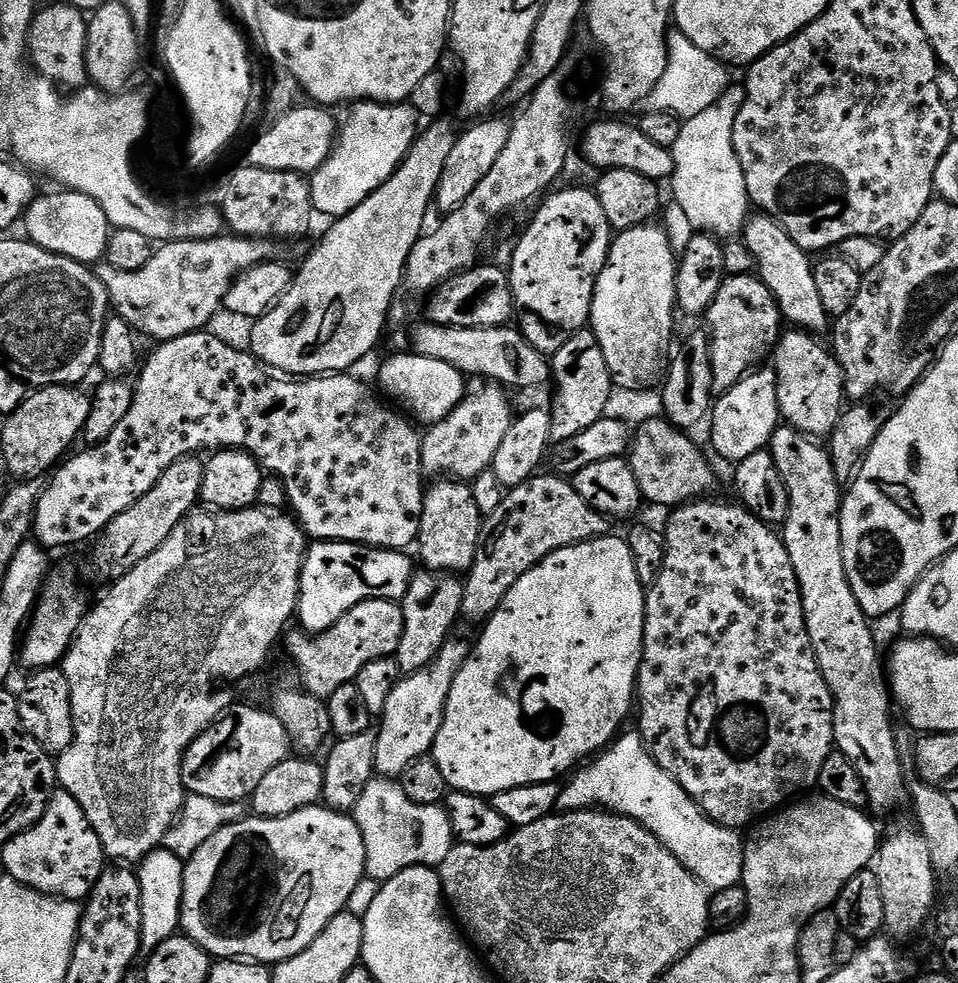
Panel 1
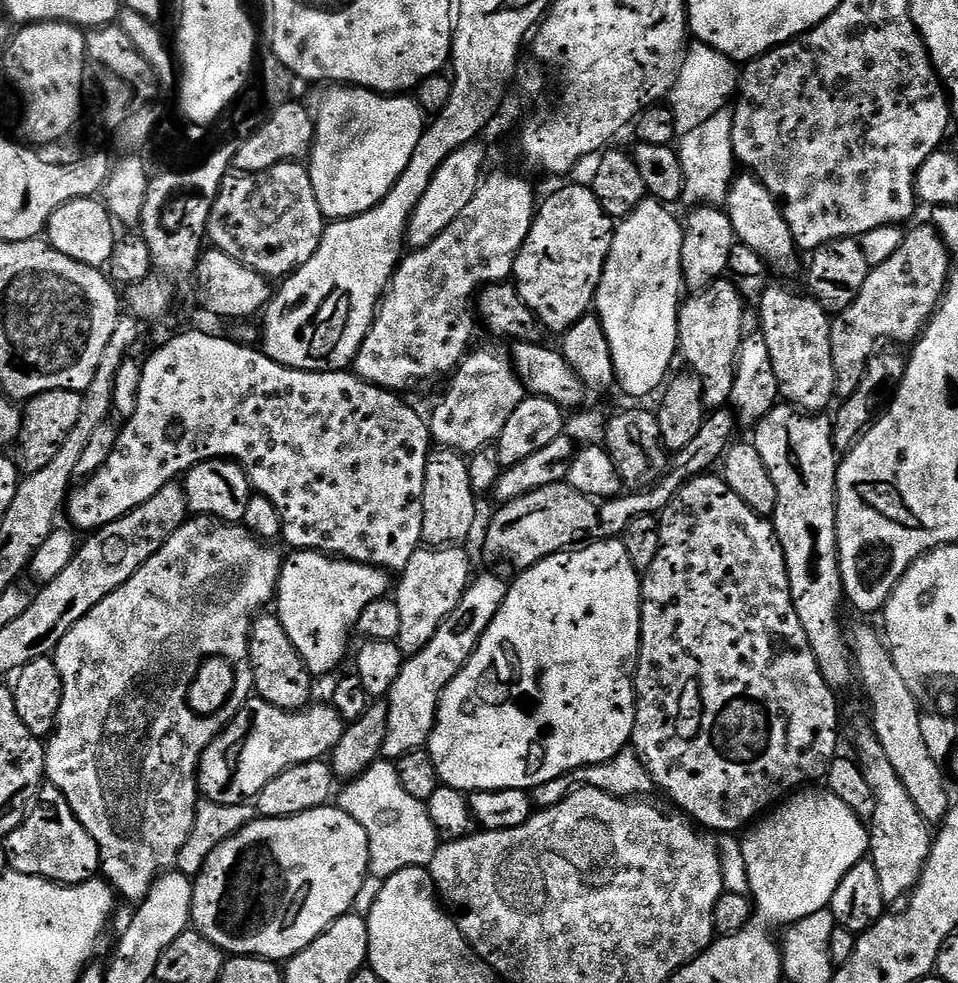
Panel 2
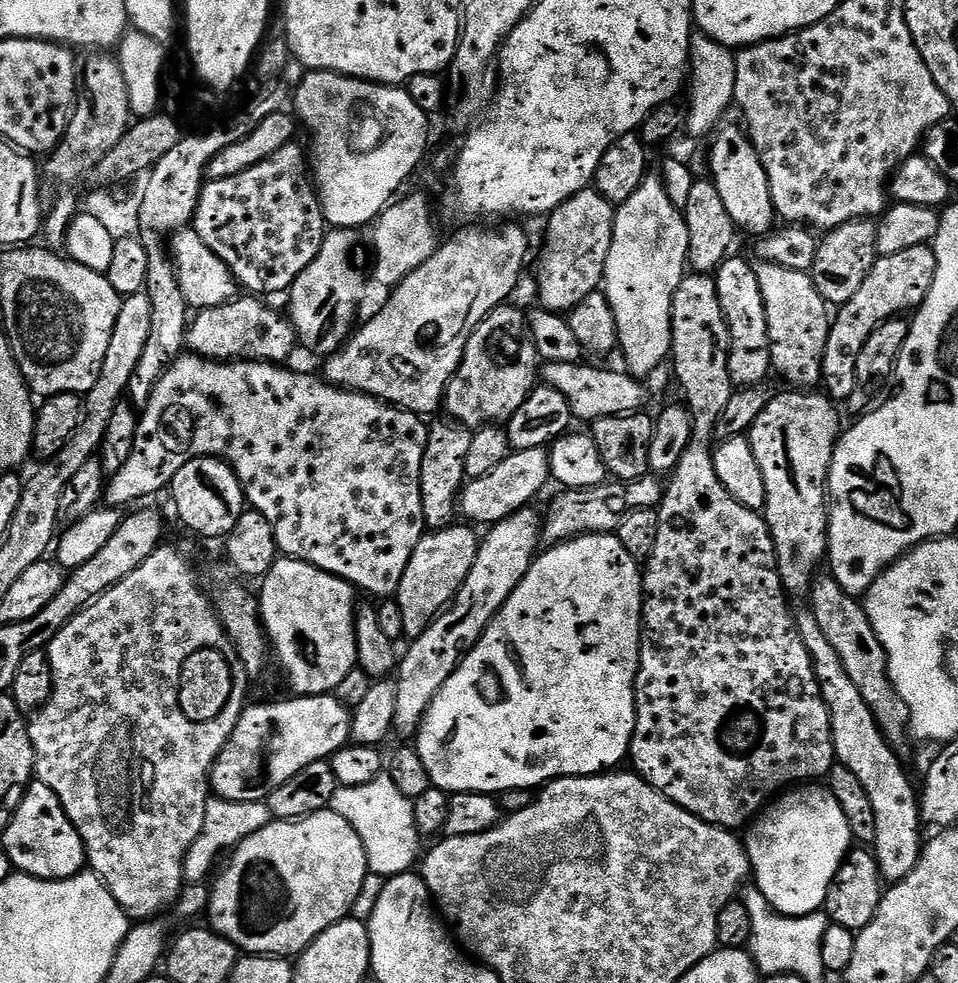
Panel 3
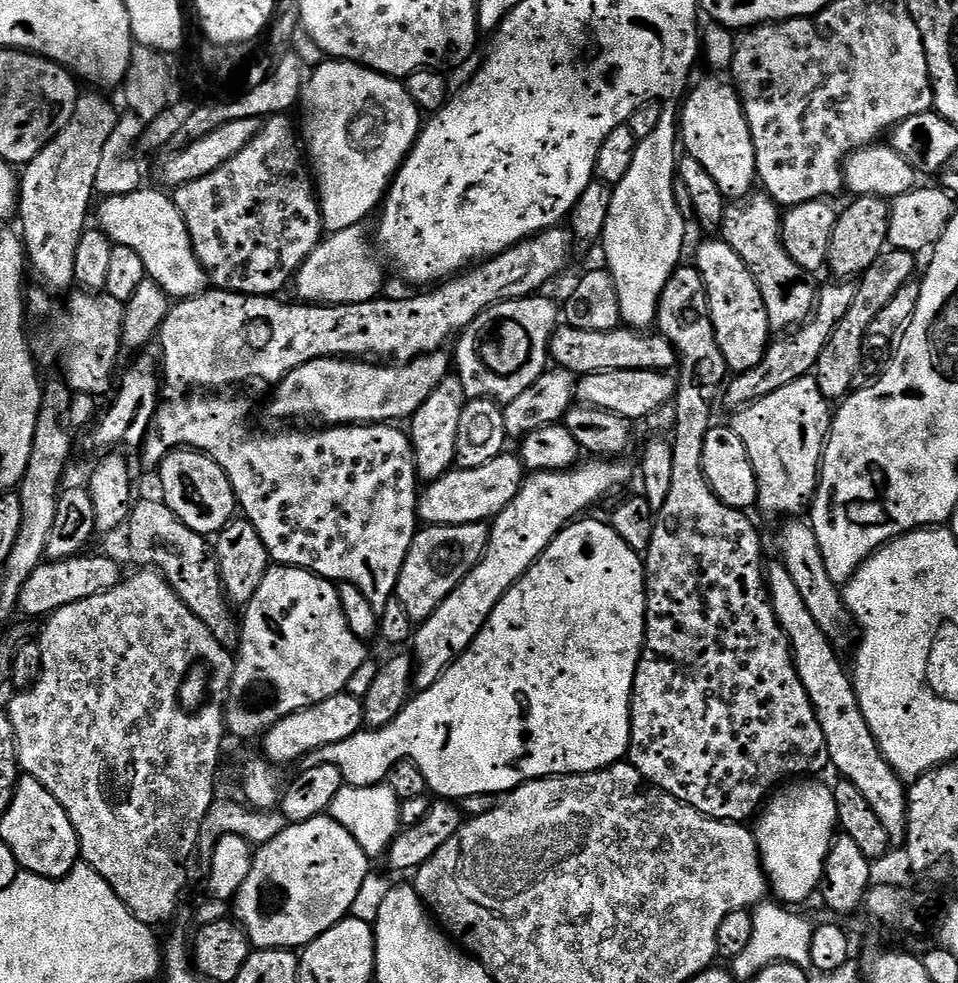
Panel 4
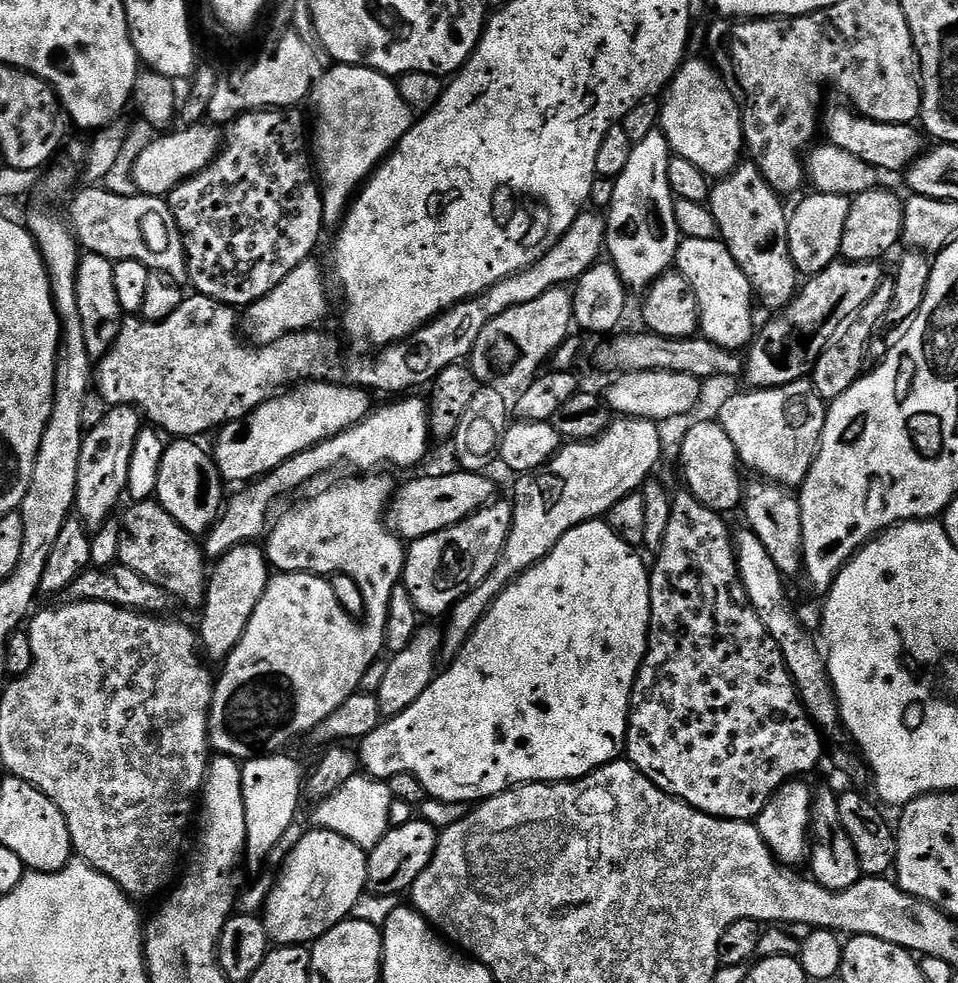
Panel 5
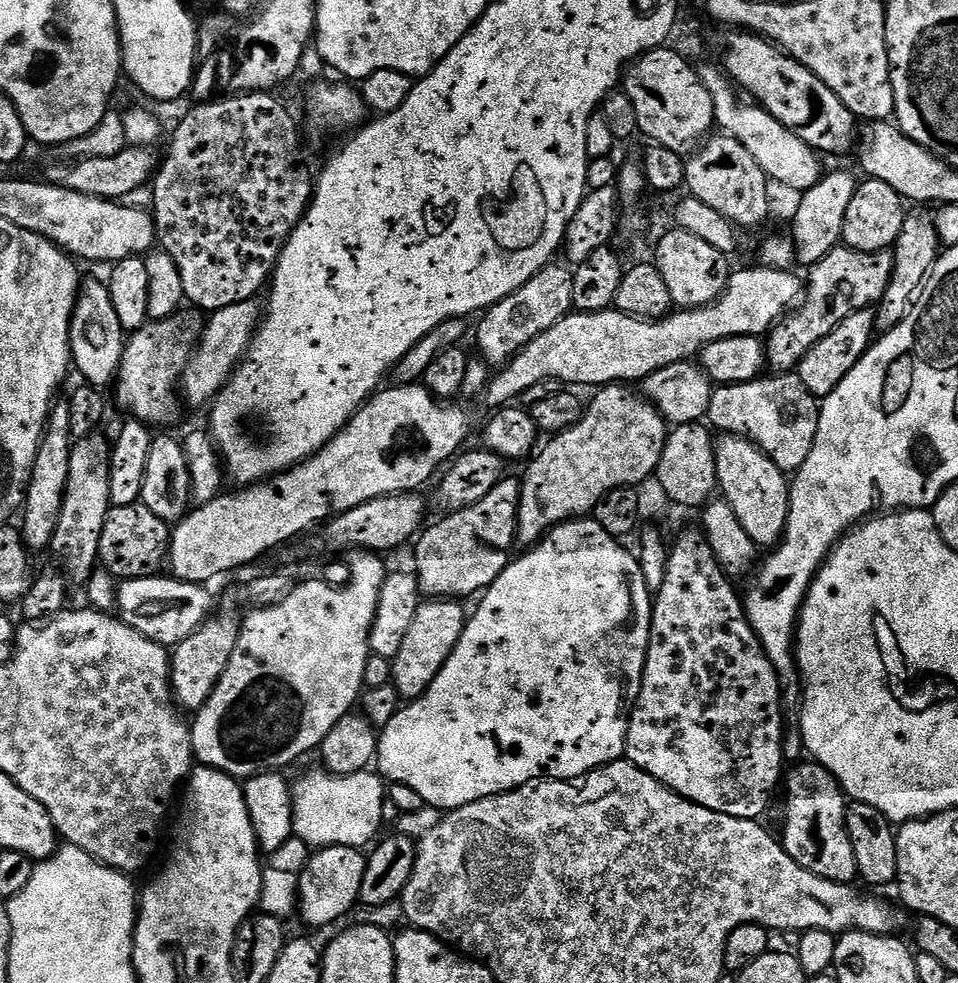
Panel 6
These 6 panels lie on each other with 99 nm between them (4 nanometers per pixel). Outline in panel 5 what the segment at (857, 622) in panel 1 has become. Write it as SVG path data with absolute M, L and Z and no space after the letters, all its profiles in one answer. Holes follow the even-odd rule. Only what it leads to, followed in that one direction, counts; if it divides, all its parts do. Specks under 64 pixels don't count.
M811 379L799 380L786 386L777 388L757 388L743 390L737 396L732 396L720 408L718 423L726 434L730 434L730 442L734 442L734 450L740 455L741 465L752 472L757 472L757 477L765 481L779 484L789 490L799 489L804 479L810 474L810 466L814 462L816 452L820 448L820 439L824 429L826 415L825 401L812 386Z

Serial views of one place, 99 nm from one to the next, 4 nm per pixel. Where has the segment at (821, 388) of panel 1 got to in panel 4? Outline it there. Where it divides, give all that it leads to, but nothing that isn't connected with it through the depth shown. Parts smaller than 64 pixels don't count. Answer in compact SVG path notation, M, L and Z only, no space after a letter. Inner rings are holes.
M756 190L742 200L729 203L724 209L722 238L732 247L734 254L746 262L750 274L754 274L754 282L758 282L758 290L762 294L762 302L766 302L766 318L769 329L776 334L784 334L804 323L812 315L816 307L817 285L812 285L809 273L799 268L790 254L786 252L781 240L782 212L775 200L763 191Z

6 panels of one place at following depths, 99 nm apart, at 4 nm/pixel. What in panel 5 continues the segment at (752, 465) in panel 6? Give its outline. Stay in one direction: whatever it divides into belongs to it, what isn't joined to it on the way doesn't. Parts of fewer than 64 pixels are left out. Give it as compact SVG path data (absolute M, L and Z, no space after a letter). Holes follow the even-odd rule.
M756 482L743 489L742 513L747 527L766 546L770 558L774 558L774 566L786 578L800 576L804 566L804 551L802 550L802 514L800 501L789 489L771 482Z

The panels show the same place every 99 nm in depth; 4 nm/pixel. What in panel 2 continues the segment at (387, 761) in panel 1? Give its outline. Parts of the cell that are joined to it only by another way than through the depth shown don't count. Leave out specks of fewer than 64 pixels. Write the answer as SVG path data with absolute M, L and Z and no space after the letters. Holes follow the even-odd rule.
M492 572L479 576L469 583L462 602L454 606L450 618L446 618L442 626L438 626L438 634L430 638L430 642L417 656L405 659L402 674L398 674L398 682L394 682L394 686L388 691L388 721L383 755L389 761L395 762L401 756L421 751L427 745L436 725L438 706L446 686L450 686L453 678L464 669L482 634L486 634L490 622L494 622L494 614L498 614L506 598L510 587L507 579L504 581Z

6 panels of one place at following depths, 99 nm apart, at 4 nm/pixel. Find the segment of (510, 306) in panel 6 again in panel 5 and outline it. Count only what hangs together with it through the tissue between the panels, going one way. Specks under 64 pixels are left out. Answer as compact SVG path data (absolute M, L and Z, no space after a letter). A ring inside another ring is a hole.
M567 287L550 288L542 293L532 302L522 302L520 306L514 306L506 310L504 314L498 314L478 334L478 338L472 343L472 354L470 357L470 367L473 377L481 385L494 388L503 394L519 393L521 388L532 383L541 371L540 363L544 359L551 357L556 349L569 337L573 331L572 323L572 293Z

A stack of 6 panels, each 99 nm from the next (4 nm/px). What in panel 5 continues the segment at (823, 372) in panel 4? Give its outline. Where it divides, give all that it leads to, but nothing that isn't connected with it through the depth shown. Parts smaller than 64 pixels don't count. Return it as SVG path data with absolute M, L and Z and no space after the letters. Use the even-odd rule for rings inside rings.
M885 282L874 290L874 294L863 304L850 318L846 318L834 330L834 334L828 340L828 344L822 350L822 354L816 359L816 365L812 367L811 382L813 388L820 395L820 399L825 402L837 400L856 379L862 375L866 368L864 352L868 349L870 341L873 339L872 327L879 320L883 321L888 315L890 298L892 297L892 285Z

